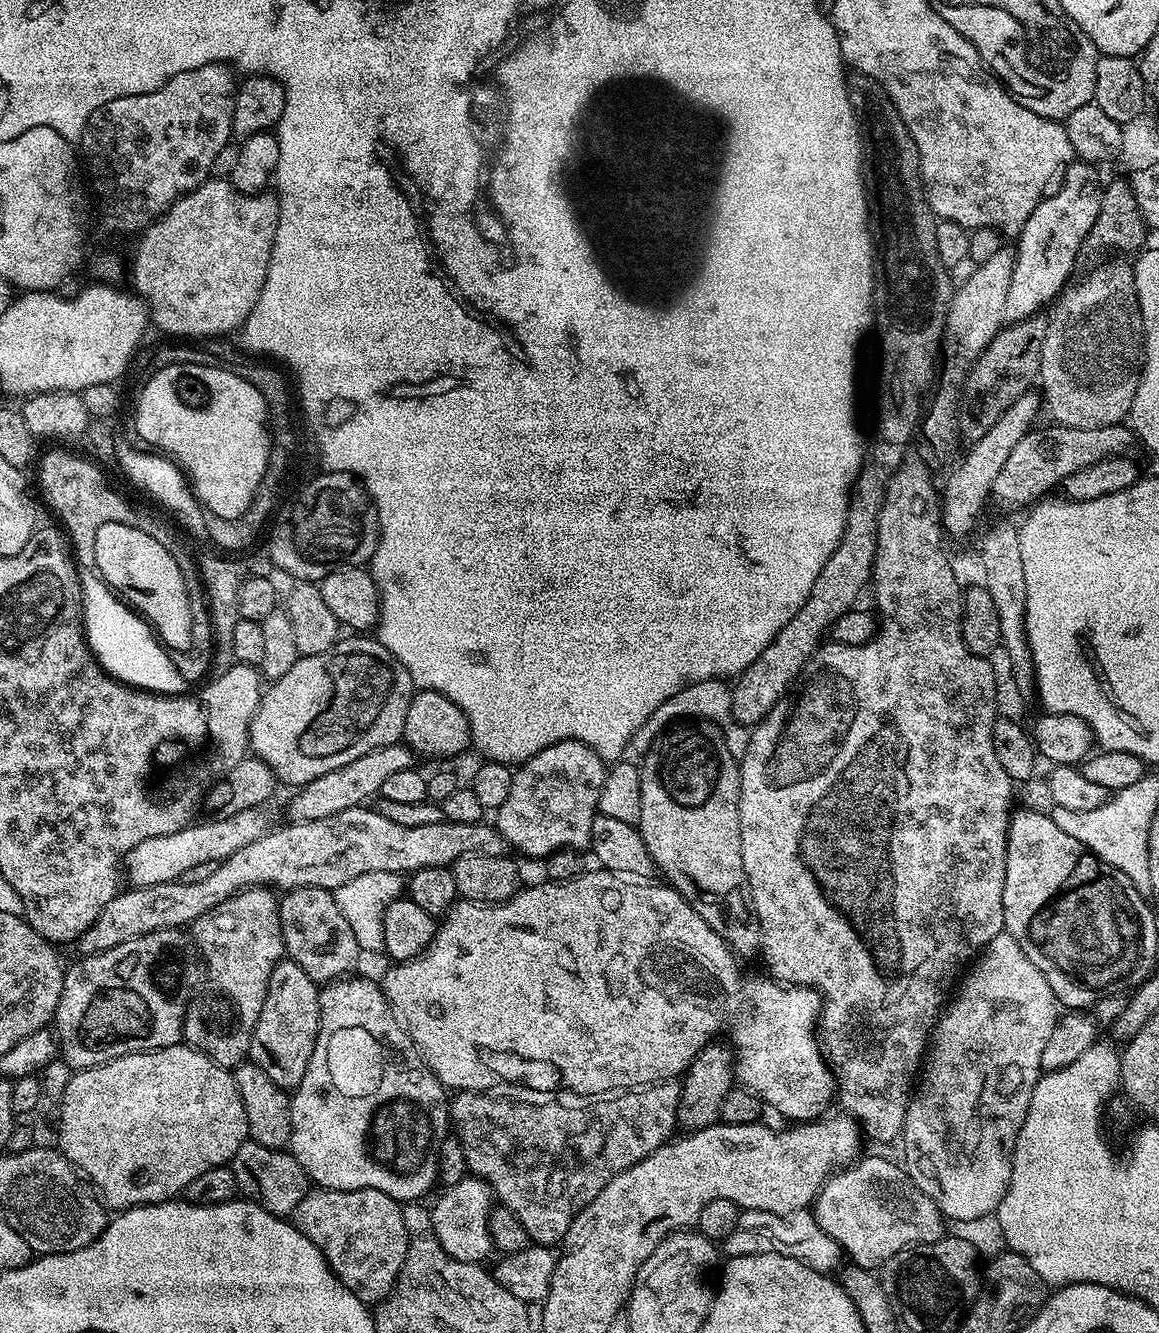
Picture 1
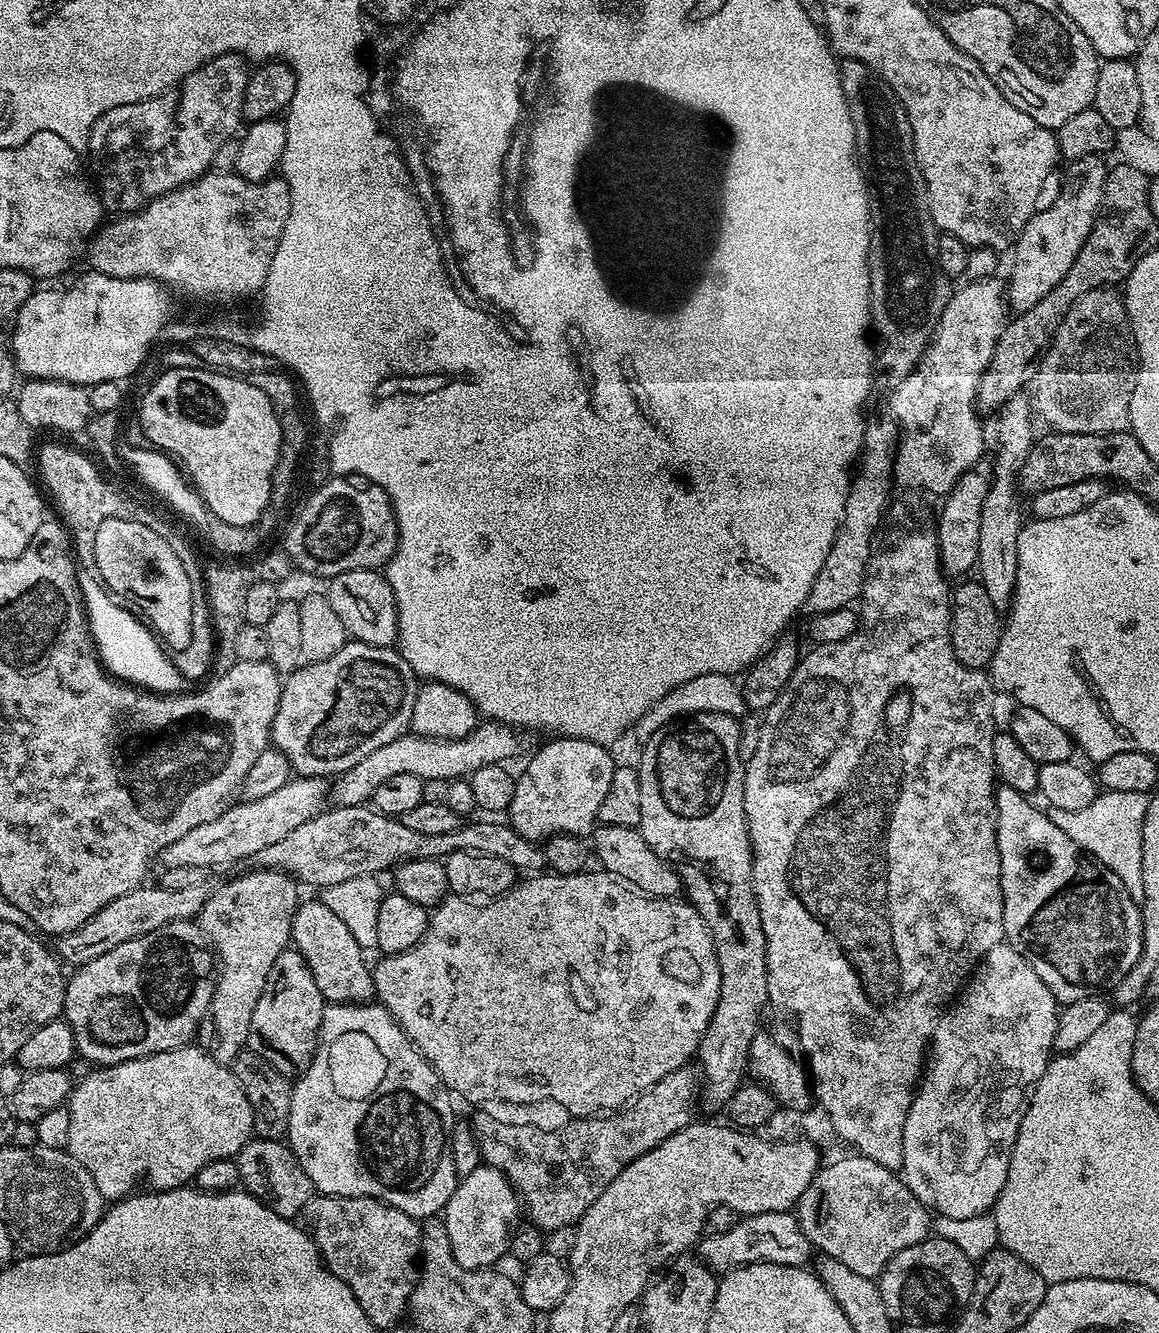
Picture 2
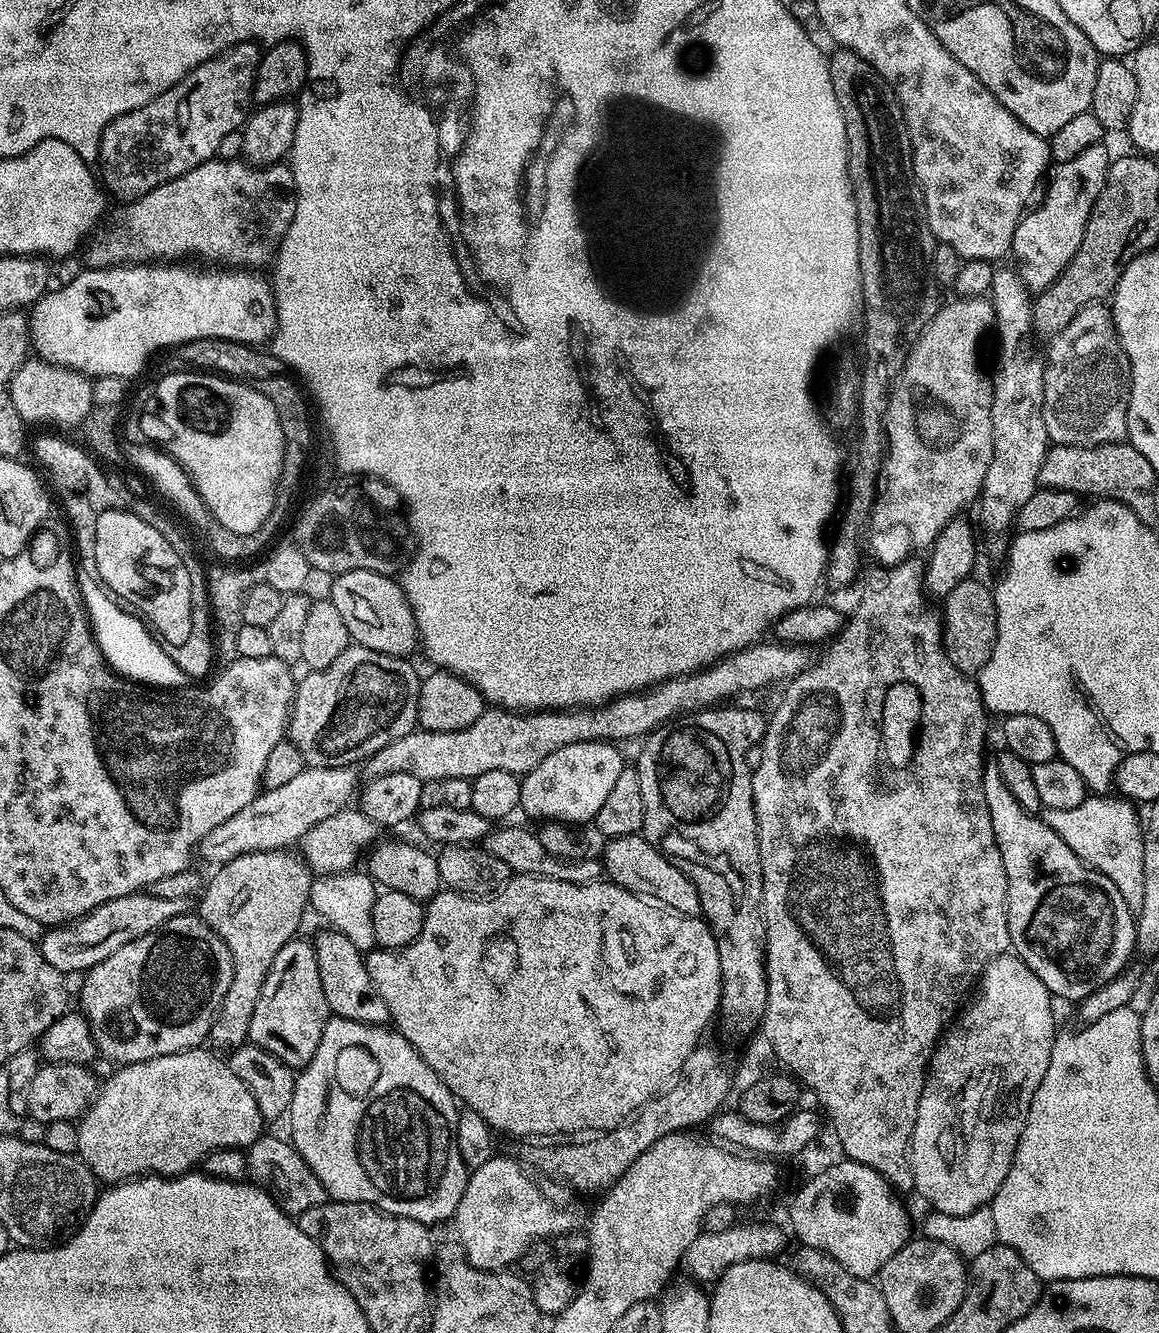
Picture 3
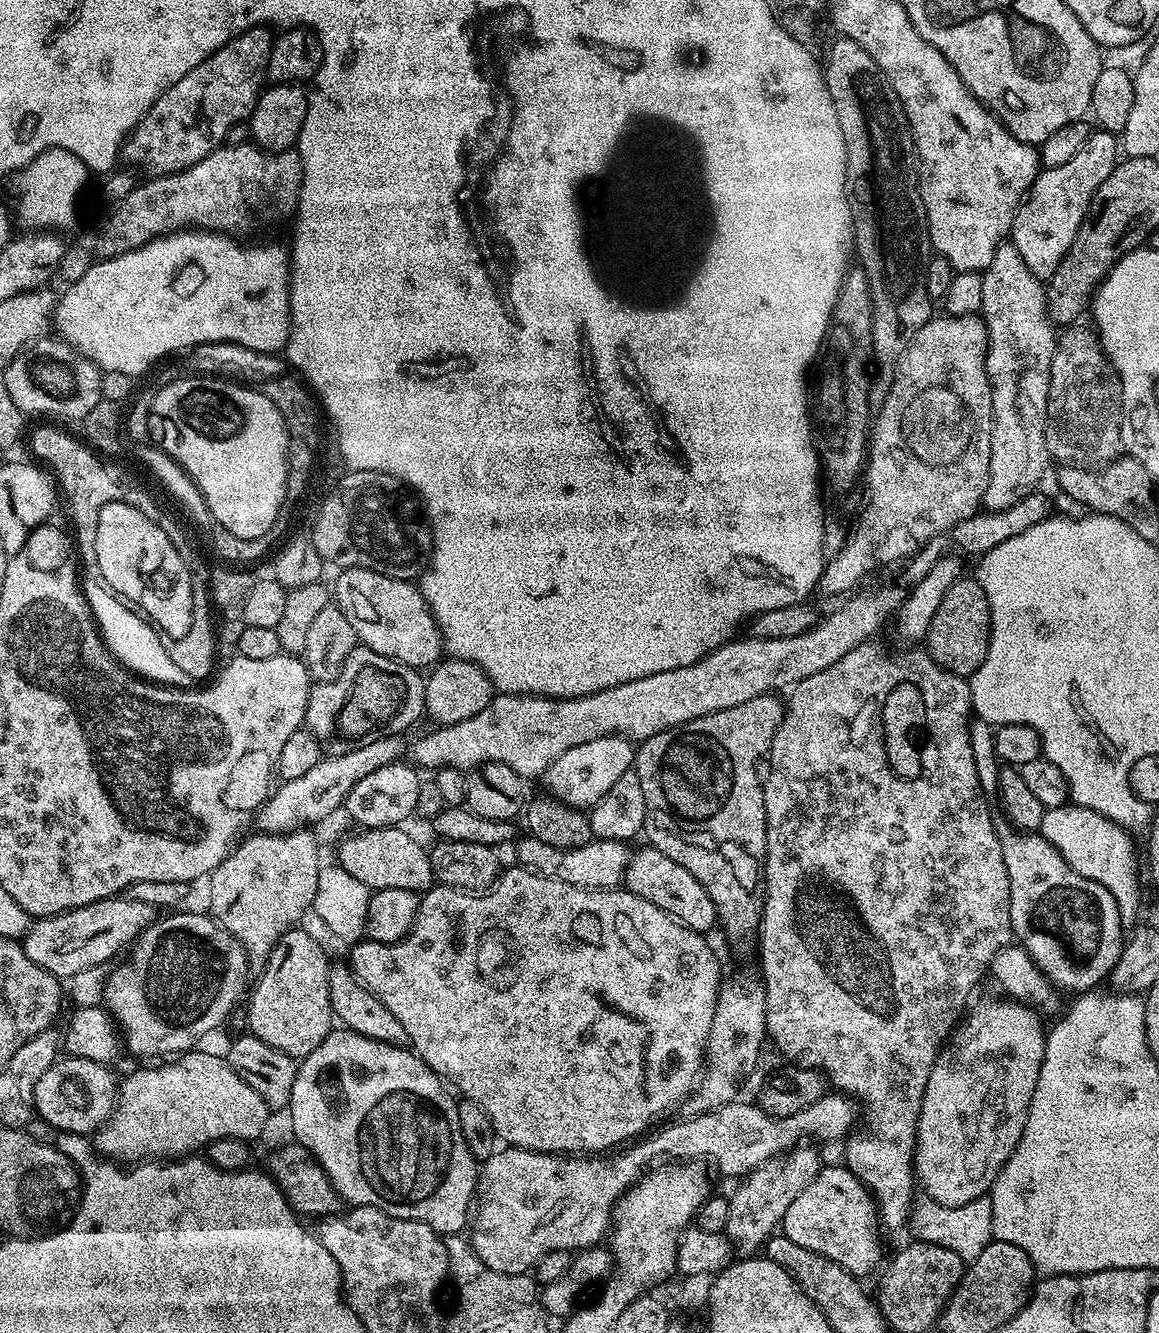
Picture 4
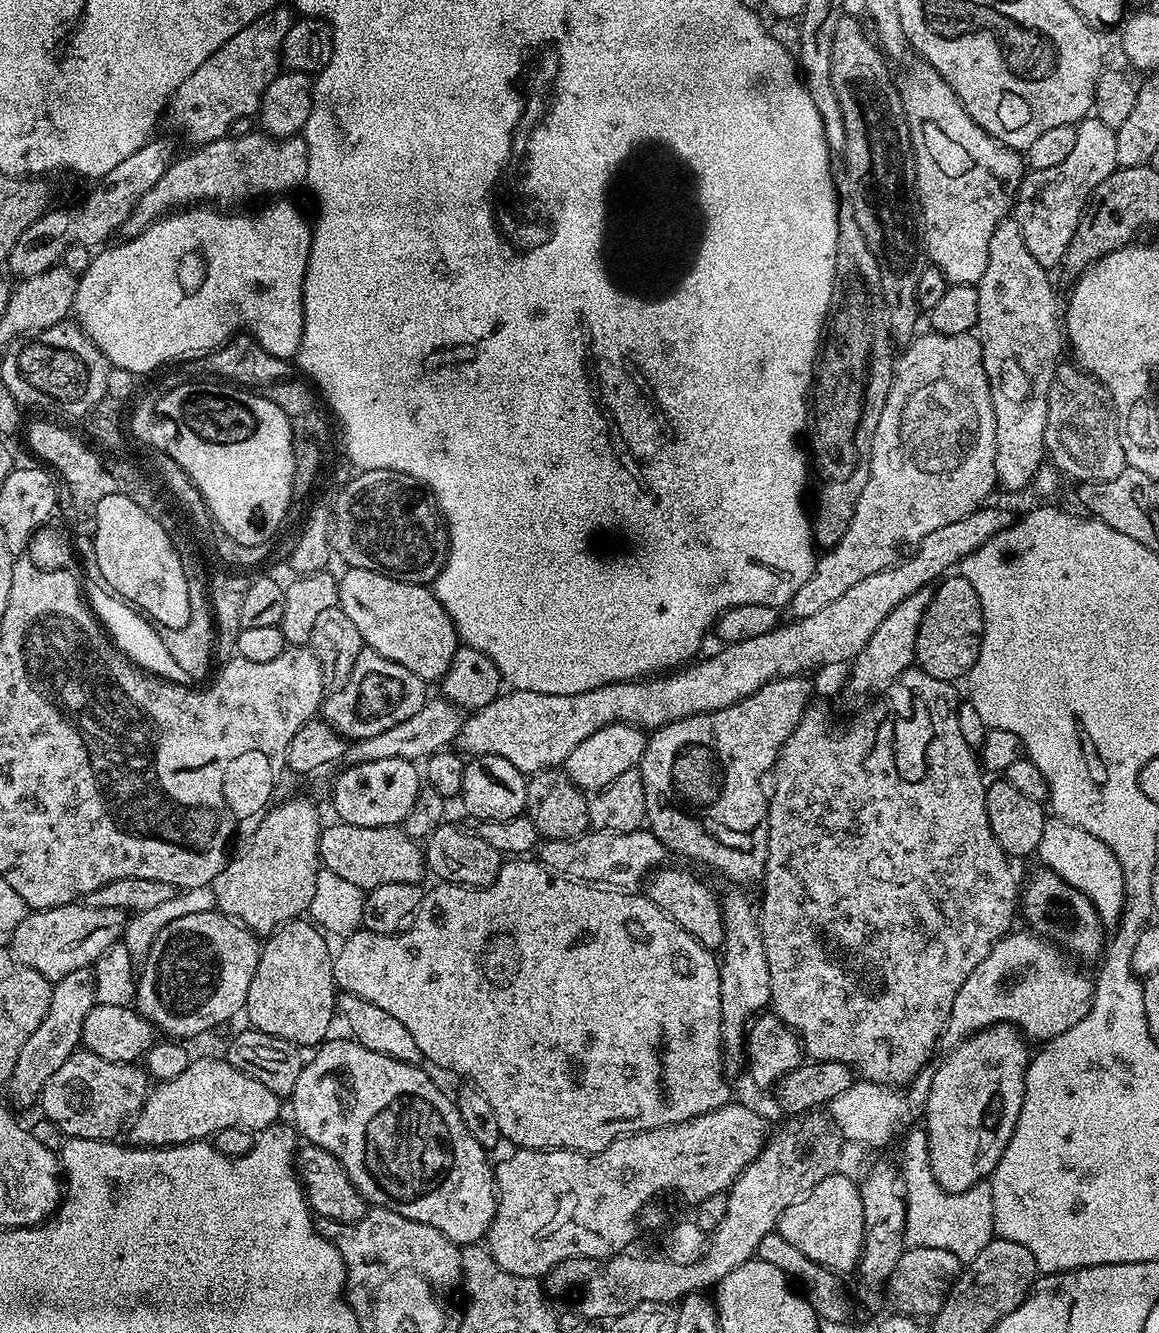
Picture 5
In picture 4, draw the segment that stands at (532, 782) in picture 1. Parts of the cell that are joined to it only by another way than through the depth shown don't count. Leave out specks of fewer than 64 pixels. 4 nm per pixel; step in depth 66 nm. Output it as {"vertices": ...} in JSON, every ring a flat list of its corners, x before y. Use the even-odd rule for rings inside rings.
{"vertices":[[607,736,606,738,594,738,594,742,582,742,582,746,573,746,566,750,566,754,561,754,554,758,554,762,544,771,543,783,548,783,547,791,562,804,568,804,572,808,581,810,591,810,622,778,622,774,633,771,636,763,636,748,633,741,625,736]]}

